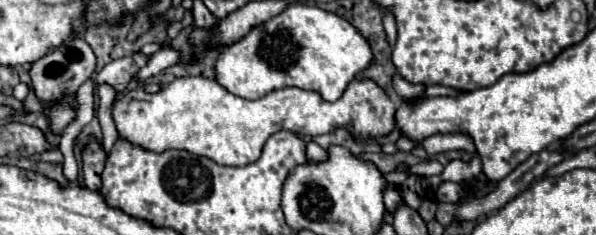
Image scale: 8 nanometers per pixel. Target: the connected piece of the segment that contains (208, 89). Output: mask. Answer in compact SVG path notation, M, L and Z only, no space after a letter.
M184 76L158 94L146 94L140 86L118 96L112 118L120 138L148 152L186 150L222 166L246 166L260 158L266 140L280 130L312 138L346 126L356 138L366 140L368 136L376 138L392 132L394 112L396 106L390 96L372 80L354 80L340 100L324 102L320 94L300 88L282 88L258 100L246 100L228 92L216 80Z

